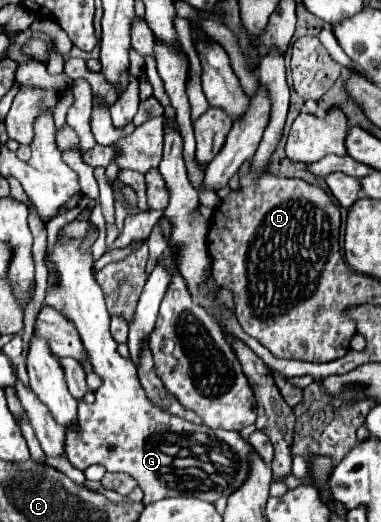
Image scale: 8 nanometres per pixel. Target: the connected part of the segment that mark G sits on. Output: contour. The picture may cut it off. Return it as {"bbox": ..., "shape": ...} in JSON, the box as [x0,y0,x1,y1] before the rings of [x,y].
{"bbox":[44,217,252,505],"shape":[[[90,217],[66,223],[58,231],[56,243],[52,247],[46,247],[46,255],[44,255],[48,271],[56,273],[56,281],[52,285],[48,285],[46,303],[76,325],[76,329],[82,337],[82,343],[88,351],[94,373],[98,373],[102,377],[102,387],[94,393],[96,401],[92,405],[78,403],[78,417],[76,417],[78,429],[66,431],[66,441],[64,441],[66,457],[80,471],[98,463],[98,465],[104,465],[108,471],[132,475],[144,491],[144,501],[142,501],[144,505],[156,503],[166,497],[178,497],[178,495],[196,497],[196,499],[204,499],[208,503],[216,503],[220,497],[228,497],[228,495],[232,495],[232,491],[238,491],[242,487],[244,479],[248,477],[248,467],[250,467],[248,455],[252,453],[252,447],[234,431],[210,429],[206,425],[190,423],[182,417],[162,411],[152,401],[148,401],[148,397],[136,377],[136,365],[130,359],[124,359],[118,355],[118,351],[116,351],[118,345],[112,339],[110,329],[108,329],[110,315],[104,305],[104,293],[100,291],[98,283],[92,277],[92,263],[94,263],[92,247],[88,247],[88,249],[82,247],[82,243],[88,237],[92,227],[98,233],[98,227],[90,221]]]}

